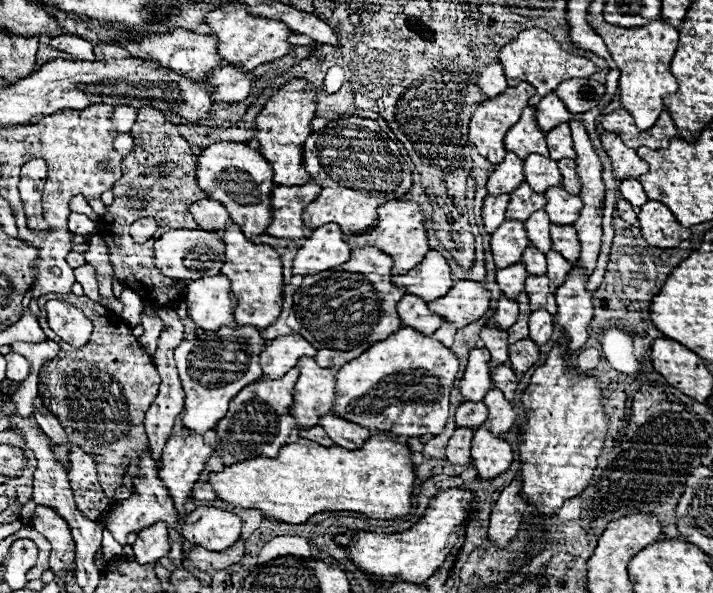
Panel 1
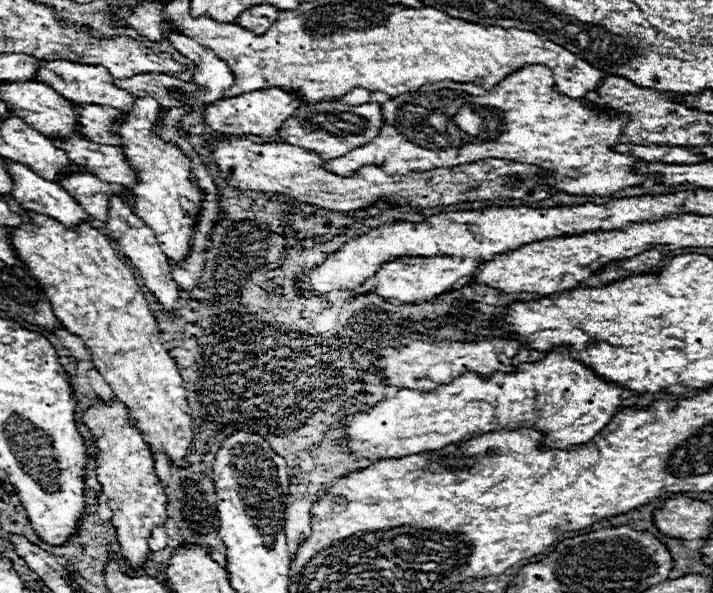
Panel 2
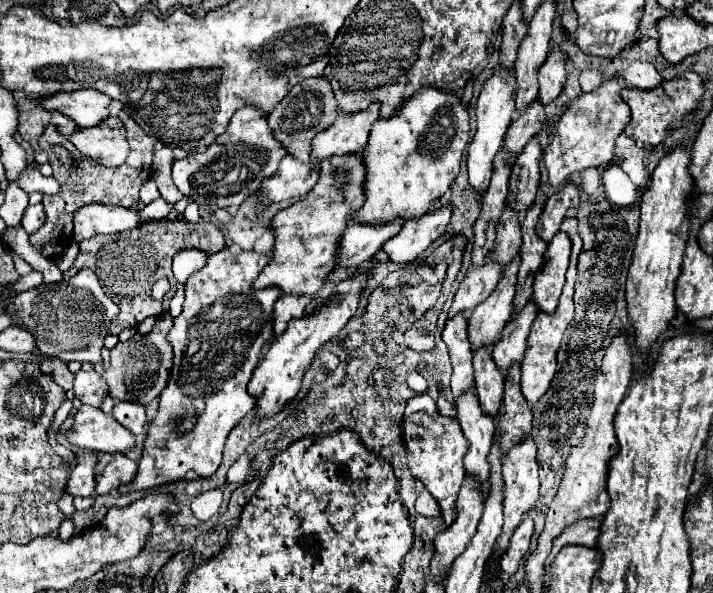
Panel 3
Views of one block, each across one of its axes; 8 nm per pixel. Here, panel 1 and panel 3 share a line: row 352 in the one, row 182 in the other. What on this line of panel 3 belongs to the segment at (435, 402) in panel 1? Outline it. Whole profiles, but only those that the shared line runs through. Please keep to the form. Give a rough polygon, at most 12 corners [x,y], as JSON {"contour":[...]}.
{"contour":[[420,88],[362,152],[380,226],[424,216],[468,144],[460,94]]}

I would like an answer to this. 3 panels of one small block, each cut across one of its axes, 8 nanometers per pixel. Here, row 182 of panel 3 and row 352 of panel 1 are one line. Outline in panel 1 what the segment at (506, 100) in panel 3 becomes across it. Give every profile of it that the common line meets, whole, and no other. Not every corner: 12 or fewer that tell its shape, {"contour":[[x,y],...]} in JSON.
{"contour":[[486,348],[470,352],[460,394],[482,400],[492,388]]}

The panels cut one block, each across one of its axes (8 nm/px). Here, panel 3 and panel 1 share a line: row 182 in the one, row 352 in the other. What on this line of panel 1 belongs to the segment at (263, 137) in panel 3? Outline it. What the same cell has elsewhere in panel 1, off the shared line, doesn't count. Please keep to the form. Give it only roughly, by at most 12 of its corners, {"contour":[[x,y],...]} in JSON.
{"contour":[[254,326],[184,340],[182,426],[206,434],[258,380]]}

